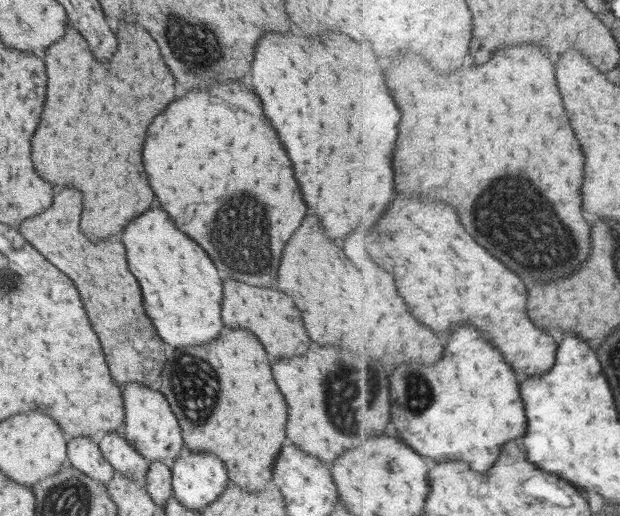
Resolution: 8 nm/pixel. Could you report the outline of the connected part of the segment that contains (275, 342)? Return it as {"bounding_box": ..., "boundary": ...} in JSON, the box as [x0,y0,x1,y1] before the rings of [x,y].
{"bounding_box":[221,278,309,364],"boundary":[[[229,278],[223,284],[223,306],[221,316],[225,328],[245,328],[251,334],[259,338],[259,342],[265,346],[267,354],[271,356],[271,364],[275,364],[279,358],[285,356],[301,356],[309,348],[309,338],[301,322],[301,314],[295,306],[295,302],[277,290],[271,288],[257,288],[241,284],[233,278]]]}

